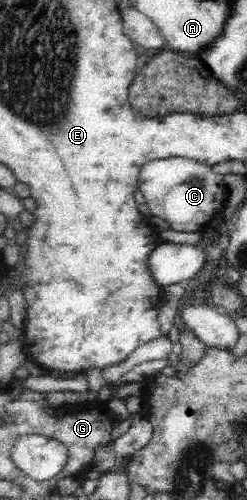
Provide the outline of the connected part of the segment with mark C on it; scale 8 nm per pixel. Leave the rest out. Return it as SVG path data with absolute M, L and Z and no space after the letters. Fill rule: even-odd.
M168 157L145 163L140 170L138 189L144 194L152 216L165 220L169 228L177 232L202 231L223 211L228 196L223 175L186 157Z

